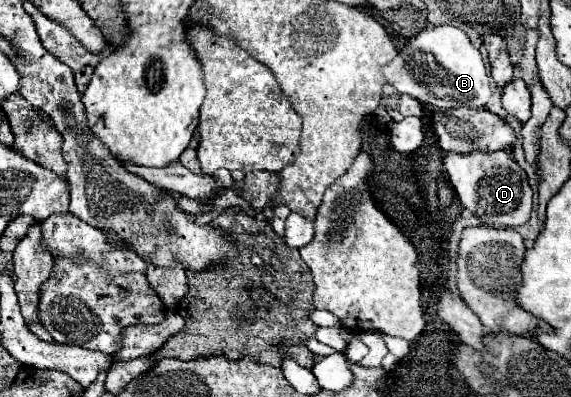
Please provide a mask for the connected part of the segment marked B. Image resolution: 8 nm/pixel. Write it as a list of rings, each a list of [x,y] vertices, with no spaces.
[[[429,25],[407,41],[397,57],[383,69],[383,77],[399,93],[407,93],[439,109],[471,107],[483,109],[491,97],[489,77],[479,49],[475,49],[465,31],[449,25]]]

